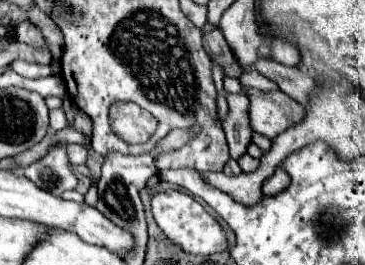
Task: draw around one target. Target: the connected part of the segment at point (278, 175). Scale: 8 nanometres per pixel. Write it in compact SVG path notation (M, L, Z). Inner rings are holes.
M276 169L276 173L264 181L264 195L274 195L274 193L280 193L282 189L286 189L286 185L290 185L290 175L284 171L284 169Z

